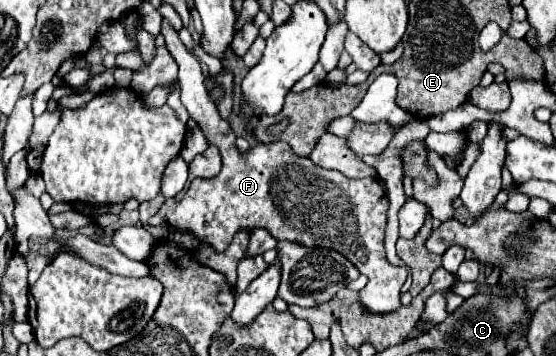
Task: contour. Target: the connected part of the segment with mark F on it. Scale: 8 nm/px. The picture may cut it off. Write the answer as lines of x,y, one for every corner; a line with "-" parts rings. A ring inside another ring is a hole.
163,20
161,34
165,36
167,50
171,52
171,56
179,64
181,102
187,108
189,116
201,124
201,130
205,132
209,142
219,148
221,158
223,158
223,168
211,180
193,180
181,200
167,198
165,204
161,206
161,210
149,222
151,224
167,222
179,230
191,230
193,234
197,234
201,238
201,242
211,244
219,252
223,252
231,244
233,234
237,230
253,230
253,228
267,228
277,240
289,240
289,242
297,242
297,244
303,244
309,248
311,246
333,248
333,250
341,252
345,258
349,258
357,266
357,270
369,278
369,284
359,294
361,304
369,312
393,312
393,310
397,310
401,306
399,298
401,298
401,286
405,284
405,278
407,278
407,270
393,266
385,258
383,238
385,238
385,222
387,222
389,202
387,202
387,196
385,196
383,188
379,186
379,182
375,178
355,180
355,178
347,178
345,174
341,174
337,170
325,170
325,168
313,164
309,158
299,158
289,148
289,144
285,144
285,142
255,144
245,154
241,154
235,146
235,138
237,138
235,132
231,130
227,120
223,120
219,116
217,106
213,106
209,94
207,94
205,78
201,74
199,60
185,48
185,44
179,40
177,30
173,30
171,24
167,24
165,20

